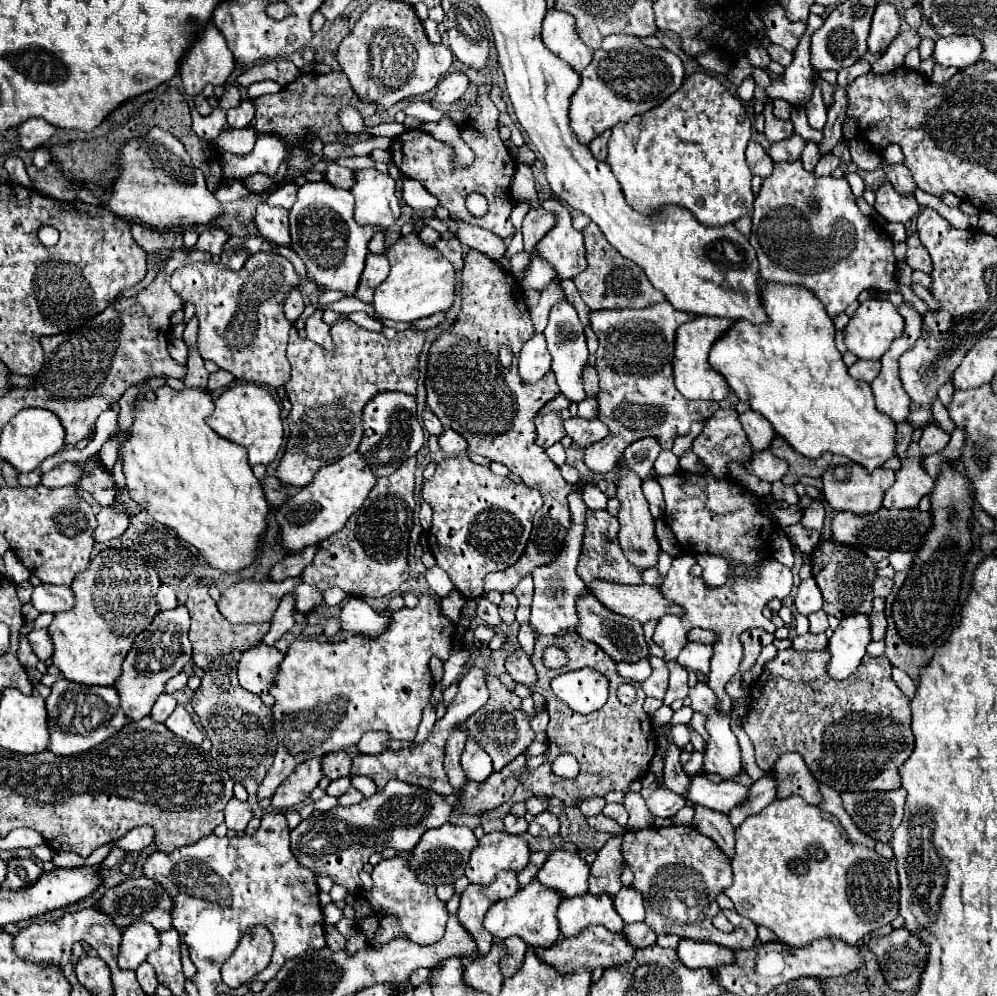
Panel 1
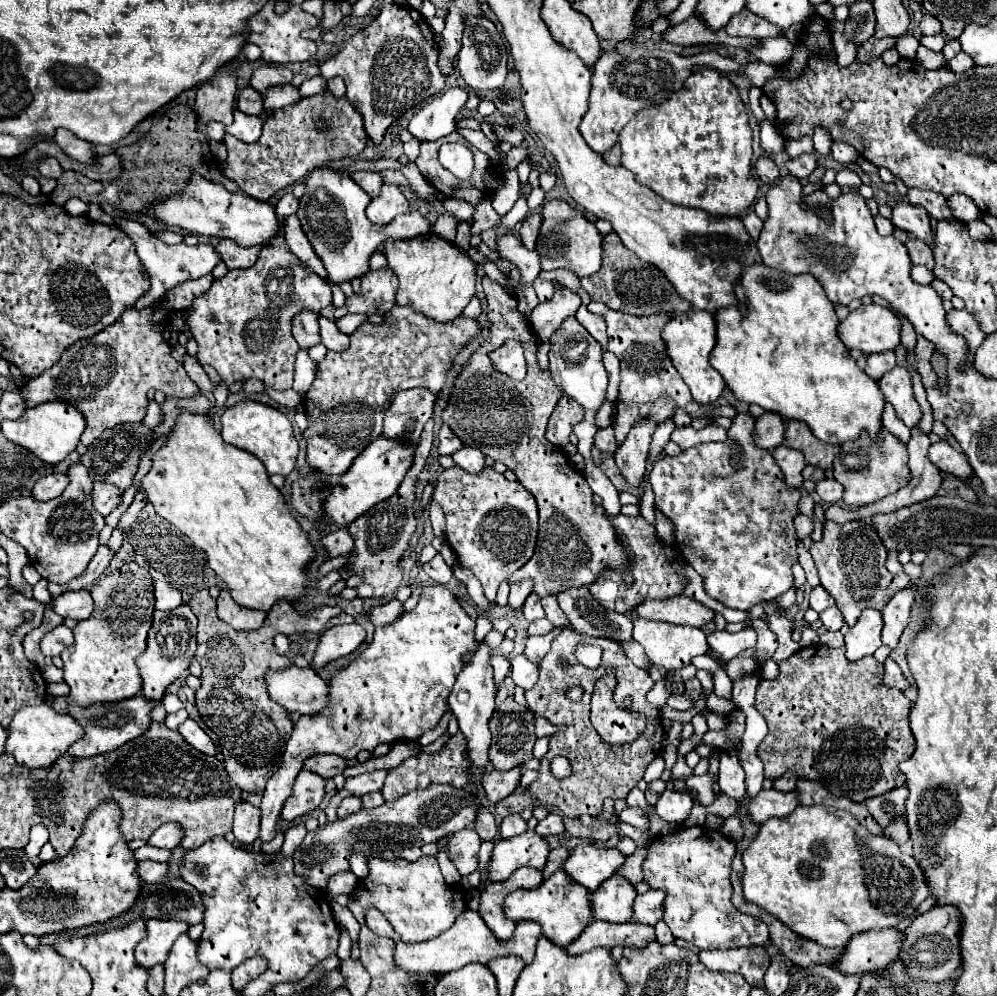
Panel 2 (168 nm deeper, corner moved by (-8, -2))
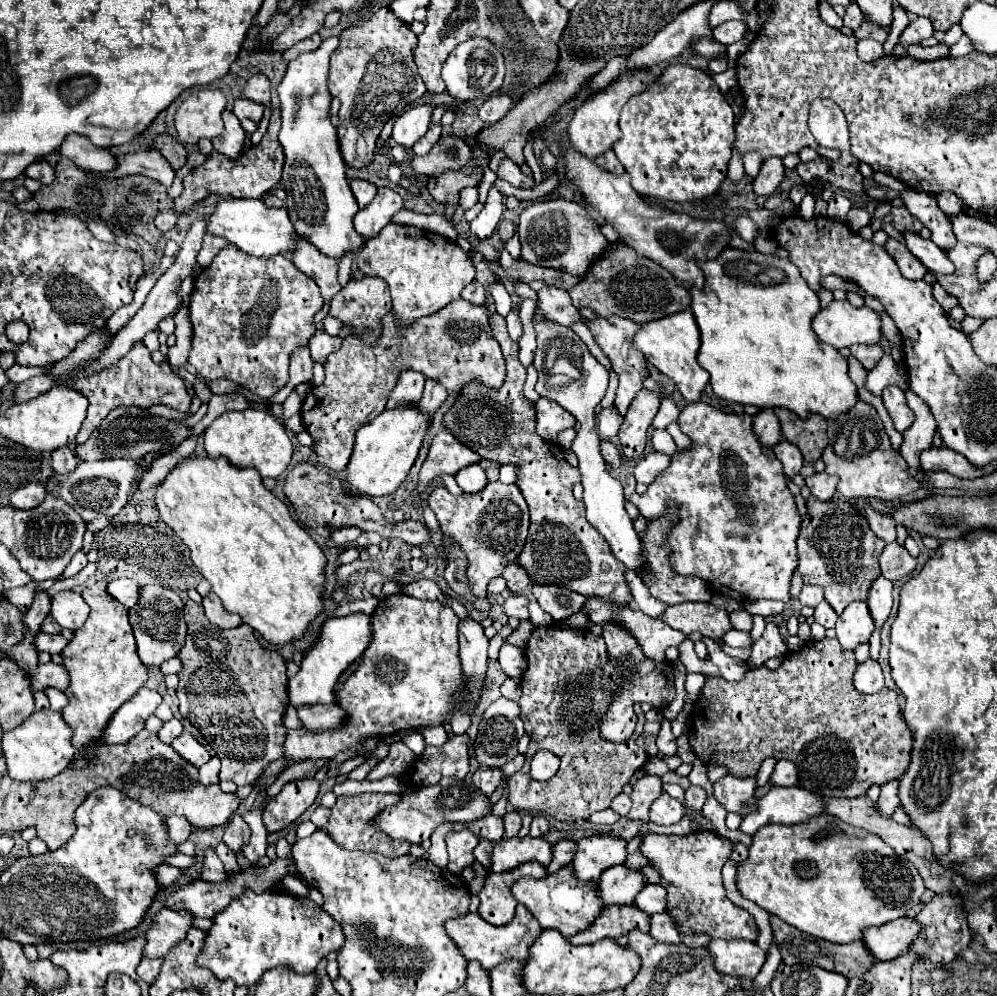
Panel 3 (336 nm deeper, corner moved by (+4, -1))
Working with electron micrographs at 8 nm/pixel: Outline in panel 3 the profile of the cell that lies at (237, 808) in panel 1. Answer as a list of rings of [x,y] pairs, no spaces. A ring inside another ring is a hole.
[[[238,813],[232,815],[232,819],[228,821],[228,825],[224,829],[224,843],[228,845],[228,849],[232,849],[236,853],[248,843],[248,839],[250,839],[248,823]]]

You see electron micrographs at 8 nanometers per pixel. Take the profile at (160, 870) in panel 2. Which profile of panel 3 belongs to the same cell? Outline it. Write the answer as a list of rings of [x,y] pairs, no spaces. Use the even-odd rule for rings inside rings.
[[[160,865],[160,867],[156,869],[156,879],[158,879],[160,885],[168,887],[168,885],[176,883],[176,881],[182,877],[182,873],[184,873],[182,869],[176,869],[176,867],[170,867],[170,865]]]

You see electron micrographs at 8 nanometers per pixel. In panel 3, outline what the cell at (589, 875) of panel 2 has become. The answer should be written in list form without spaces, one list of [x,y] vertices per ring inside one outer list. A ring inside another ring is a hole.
[[[590,835],[578,841],[574,873],[582,881],[598,881],[602,871],[626,861],[626,841],[612,835]]]

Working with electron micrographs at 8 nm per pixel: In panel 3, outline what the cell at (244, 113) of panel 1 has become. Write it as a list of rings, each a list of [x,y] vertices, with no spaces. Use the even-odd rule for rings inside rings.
[[[224,111],[222,113],[224,119],[224,133],[220,137],[216,137],[212,141],[214,151],[226,155],[230,161],[238,159],[238,151],[244,149],[244,141],[246,141],[246,133],[242,131],[238,119],[232,115],[232,111]]]

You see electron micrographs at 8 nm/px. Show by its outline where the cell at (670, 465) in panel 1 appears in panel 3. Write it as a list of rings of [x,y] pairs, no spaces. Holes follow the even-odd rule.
[[[654,429],[654,433],[652,433],[652,447],[654,447],[654,451],[668,453],[668,455],[674,455],[678,451],[676,443],[672,441],[672,437],[668,435],[666,429]]]

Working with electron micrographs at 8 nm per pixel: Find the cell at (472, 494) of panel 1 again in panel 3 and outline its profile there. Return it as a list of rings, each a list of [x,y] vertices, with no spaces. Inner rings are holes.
[[[500,481],[488,483],[484,491],[474,495],[452,495],[446,487],[436,487],[428,495],[428,507],[436,513],[440,529],[452,535],[468,557],[468,579],[476,597],[486,597],[490,579],[502,575],[508,563],[514,563],[522,553],[528,535],[528,505],[518,491],[518,485],[504,485]]]

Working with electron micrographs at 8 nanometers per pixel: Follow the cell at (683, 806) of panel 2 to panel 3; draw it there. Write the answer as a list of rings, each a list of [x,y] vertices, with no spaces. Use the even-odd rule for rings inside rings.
[[[662,793],[650,807],[650,821],[656,825],[674,825],[684,817],[684,807],[680,801]]]

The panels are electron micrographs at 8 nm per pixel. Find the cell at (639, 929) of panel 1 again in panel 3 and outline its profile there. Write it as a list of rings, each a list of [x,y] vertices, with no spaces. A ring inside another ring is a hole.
[[[654,913],[650,917],[650,935],[660,941],[660,943],[680,943],[680,935],[678,929],[674,927],[674,919],[670,919],[670,915],[664,913]]]

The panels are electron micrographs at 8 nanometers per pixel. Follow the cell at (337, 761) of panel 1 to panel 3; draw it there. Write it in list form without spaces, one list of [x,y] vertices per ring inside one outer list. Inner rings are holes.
[[[306,759],[302,763],[292,763],[290,767],[286,767],[270,785],[270,797],[278,795],[280,789],[290,783],[290,781],[296,781],[296,779],[306,779],[306,777],[314,777],[316,775],[316,765],[312,759]]]

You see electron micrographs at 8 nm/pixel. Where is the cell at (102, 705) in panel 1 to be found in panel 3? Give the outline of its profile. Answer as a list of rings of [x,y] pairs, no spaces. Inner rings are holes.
[[[142,687],[130,701],[126,701],[110,719],[110,723],[104,729],[102,741],[108,745],[116,743],[128,743],[138,731],[144,729],[144,721],[154,715],[156,707],[162,703],[162,697],[158,691]]]

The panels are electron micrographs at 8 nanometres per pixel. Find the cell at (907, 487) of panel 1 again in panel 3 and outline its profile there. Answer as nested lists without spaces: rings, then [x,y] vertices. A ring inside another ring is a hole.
[[[906,391],[906,399],[916,419],[912,427],[904,433],[904,443],[900,447],[900,453],[910,467],[920,467],[920,453],[932,447],[936,421],[934,421],[934,415],[930,413],[930,407],[918,395],[914,395],[914,391]]]

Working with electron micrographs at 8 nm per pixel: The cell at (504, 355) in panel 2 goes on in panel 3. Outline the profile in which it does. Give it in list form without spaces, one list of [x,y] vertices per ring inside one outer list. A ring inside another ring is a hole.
[[[458,299],[446,309],[418,319],[404,331],[396,325],[394,315],[388,313],[382,319],[382,339],[376,347],[366,347],[356,335],[348,335],[342,349],[328,357],[324,383],[310,389],[300,411],[306,431],[314,439],[312,449],[318,455],[318,465],[336,473],[346,469],[356,431],[384,411],[386,399],[394,389],[394,375],[400,375],[402,369],[424,373],[427,378],[444,385],[454,397],[458,397],[462,387],[472,381],[490,389],[500,389],[506,377],[506,361],[490,331],[488,309]]]

